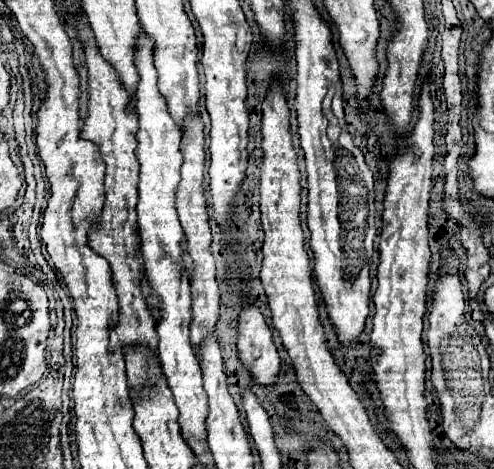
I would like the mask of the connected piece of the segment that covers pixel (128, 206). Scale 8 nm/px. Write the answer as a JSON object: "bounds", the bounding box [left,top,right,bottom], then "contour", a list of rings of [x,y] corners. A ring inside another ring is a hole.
{"bounds":[80,19,156,351],"contour":[[[80,19],[80,37],[86,43],[86,67],[88,67],[88,87],[90,87],[90,103],[88,103],[88,119],[82,125],[82,137],[94,141],[100,147],[102,159],[106,163],[106,199],[104,209],[100,217],[100,231],[94,231],[88,235],[90,247],[108,259],[112,267],[112,279],[114,287],[120,299],[120,313],[118,323],[112,329],[110,339],[110,351],[116,347],[124,347],[130,343],[150,345],[150,349],[156,351],[156,321],[152,317],[152,311],[146,305],[146,299],[142,295],[142,263],[138,259],[140,251],[140,237],[138,237],[138,217],[136,217],[136,203],[138,203],[138,171],[140,163],[136,159],[136,127],[138,119],[132,111],[126,109],[128,105],[128,93],[120,85],[120,79],[116,79],[116,71],[98,55],[98,47],[94,43],[92,29],[88,21]]]}

